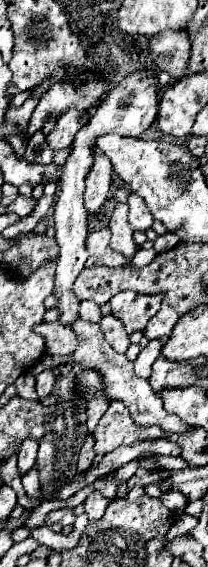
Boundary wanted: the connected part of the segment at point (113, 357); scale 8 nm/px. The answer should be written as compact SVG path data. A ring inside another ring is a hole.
M78 318L74 320L72 324L72 330L82 338L80 340L80 346L74 350L72 358L78 366L82 368L92 368L92 370L98 370L102 374L102 382L104 382L104 392L108 398L112 400L120 400L124 402L124 406L128 406L130 410L130 416L136 424L140 426L160 426L164 432L172 432L172 434L178 434L178 432L190 432L190 426L182 420L178 420L178 416L174 414L166 414L164 408L162 408L162 400L158 398L158 394L152 394L152 388L150 388L150 382L146 378L138 378L134 374L134 362L130 362L126 358L126 354L118 354L104 338L104 332L100 328L100 324L94 324L94 322L88 322L84 318Z

